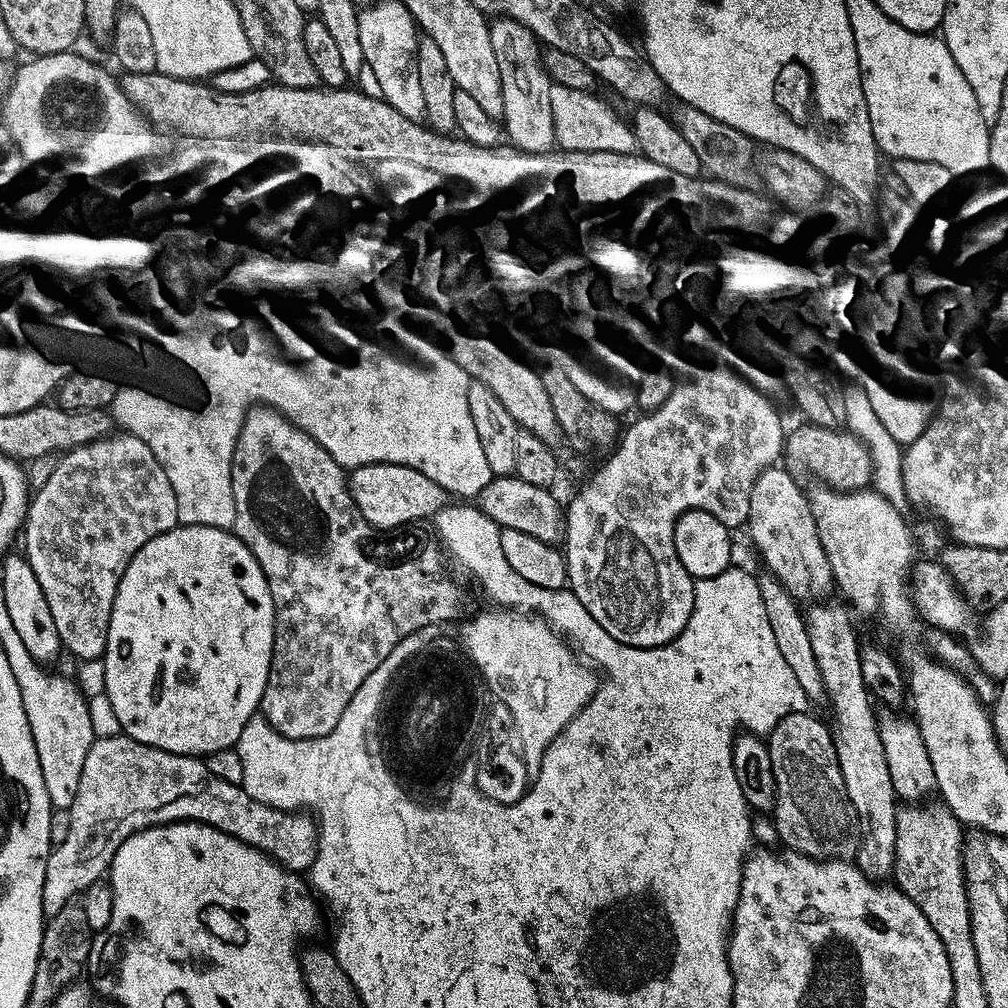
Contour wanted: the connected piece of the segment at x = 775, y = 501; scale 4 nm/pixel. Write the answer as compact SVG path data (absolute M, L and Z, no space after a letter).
M773 466L771 468L767 468L765 472L760 472L758 474L758 478L754 482L754 490L750 494L750 514L748 515L746 521L746 527L748 527L748 532L752 535L752 544L756 547L757 552L760 554L761 558L764 559L764 564L769 573L771 575L777 576L778 579L782 582L782 586L786 586L786 590L790 595L803 598L803 596L816 596L812 598L824 598L828 591L833 591L834 581L832 579L832 571L830 570L830 562L826 558L826 550L822 550L822 542L818 538L818 534L816 533L816 519L814 518L814 514L812 513L812 506L809 500L809 497L804 496L804 492L799 488L797 477L793 475L791 471L787 467L784 466Z

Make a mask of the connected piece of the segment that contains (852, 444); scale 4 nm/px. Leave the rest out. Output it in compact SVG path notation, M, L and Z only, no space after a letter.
M800 422L784 437L782 460L797 477L813 476L823 487L833 492L858 492L869 487L874 479L872 459L866 446L853 432L840 428L823 428L817 424Z

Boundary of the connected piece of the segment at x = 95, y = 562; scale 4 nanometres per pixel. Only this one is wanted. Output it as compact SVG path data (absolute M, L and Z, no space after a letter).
M109 434L103 440L63 453L57 459L54 474L35 489L22 529L23 555L28 557L34 578L42 585L42 594L46 594L63 651L77 656L80 662L103 657L114 598L134 554L138 554L150 538L158 538L158 534L166 534L180 524L174 486L170 486L170 478L166 478L166 470L162 470L150 446L137 436L116 435Z

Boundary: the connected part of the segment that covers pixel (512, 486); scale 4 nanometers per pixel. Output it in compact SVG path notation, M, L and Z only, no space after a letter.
M515 474L498 476L482 489L476 497L476 506L481 512L503 528L516 529L526 533L544 544L557 545L567 535L565 530L565 509L556 500L551 489L533 486L523 482Z

